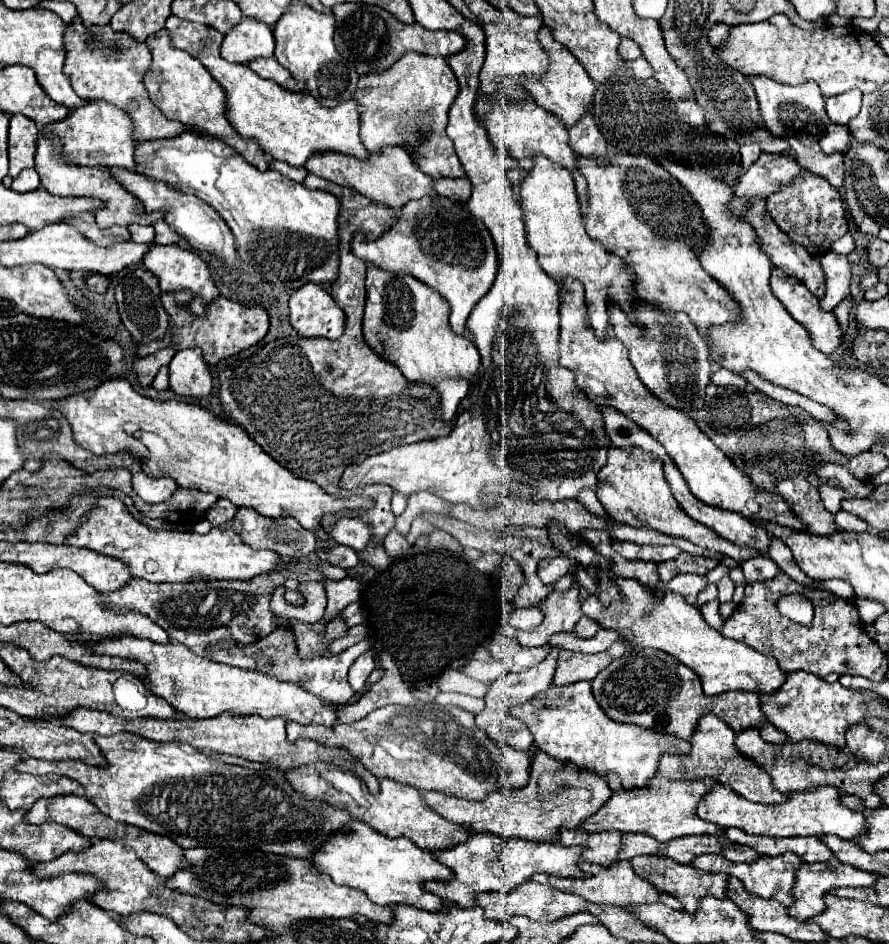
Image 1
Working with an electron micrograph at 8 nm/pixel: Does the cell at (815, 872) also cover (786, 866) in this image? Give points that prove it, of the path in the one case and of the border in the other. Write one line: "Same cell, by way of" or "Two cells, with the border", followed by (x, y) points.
Two cells, with the border (787, 908), (793, 904), (792, 886), (796, 879), (797, 869), (804, 862)

